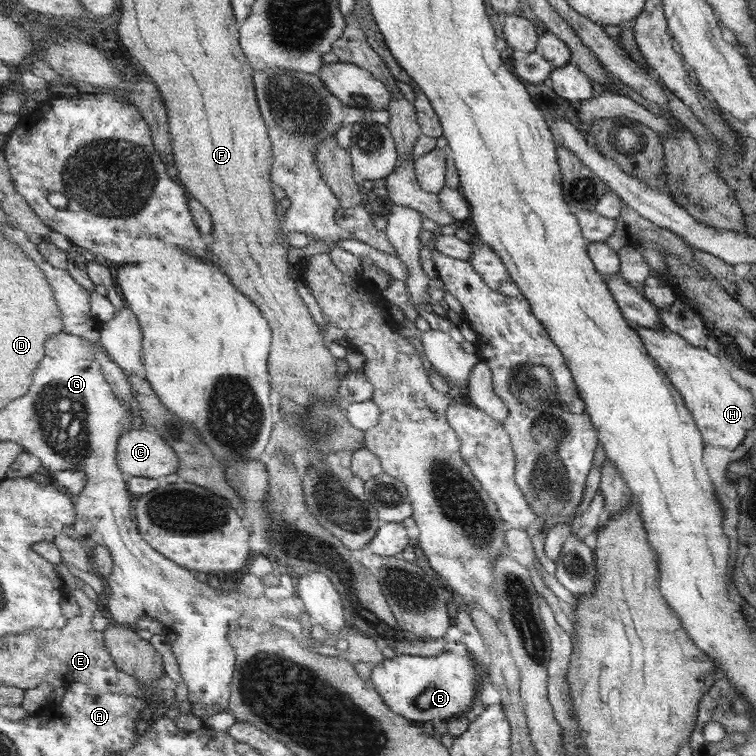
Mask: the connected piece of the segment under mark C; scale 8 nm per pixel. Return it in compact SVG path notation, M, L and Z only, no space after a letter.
M131 429L119 440L118 463L128 478L145 476L161 480L179 470L181 460L174 447L157 433Z

